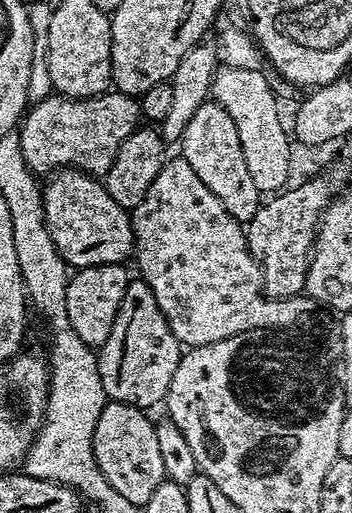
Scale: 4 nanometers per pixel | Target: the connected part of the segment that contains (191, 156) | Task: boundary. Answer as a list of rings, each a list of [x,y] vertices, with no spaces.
[[[214,102],[203,104],[185,127],[182,146],[182,159],[187,160],[189,166],[193,166],[197,178],[201,178],[201,182],[205,182],[209,190],[213,190],[213,195],[221,202],[221,206],[225,206],[225,210],[229,210],[235,220],[246,226],[253,214],[257,214],[261,193],[249,174],[241,138],[238,137],[237,126],[234,125],[228,110]]]

